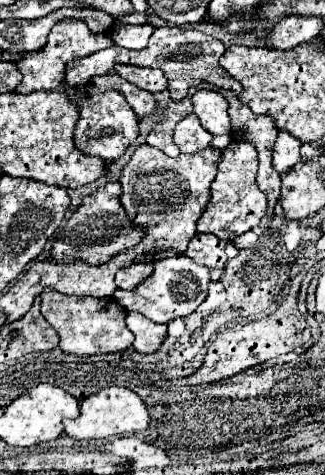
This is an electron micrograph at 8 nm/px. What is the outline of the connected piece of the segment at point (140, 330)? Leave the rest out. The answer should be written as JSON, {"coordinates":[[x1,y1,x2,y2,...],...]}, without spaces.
{"coordinates":[[128,313,126,325,136,335,134,349,138,353,156,353,160,349,164,335,166,335,166,325,152,323,150,319,142,317,140,313]]}

